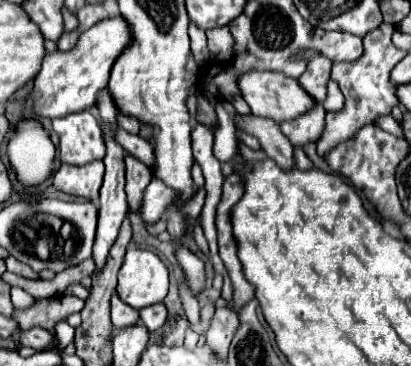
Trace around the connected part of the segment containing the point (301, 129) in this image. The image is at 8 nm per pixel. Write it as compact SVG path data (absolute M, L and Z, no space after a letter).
M316 103L312 111L306 111L296 119L280 123L280 131L290 139L292 145L306 145L310 141L318 141L324 129L324 115L324 107Z

